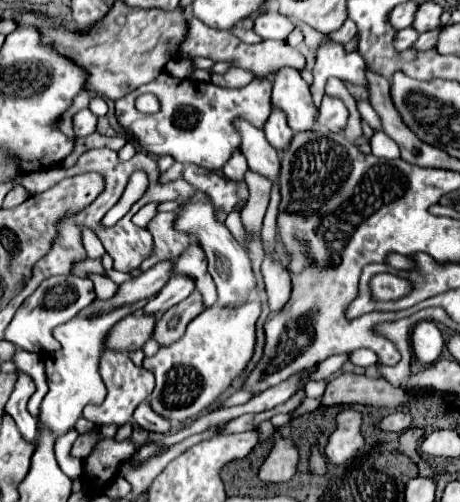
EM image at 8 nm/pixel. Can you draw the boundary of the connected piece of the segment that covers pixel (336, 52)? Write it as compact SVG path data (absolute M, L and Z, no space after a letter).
M327 43L317 51L317 63L313 67L313 83L310 85L311 96L319 109L324 96L325 81L329 77L337 77L345 83L353 83L367 89L365 77L365 61L357 51L347 53L343 45Z

